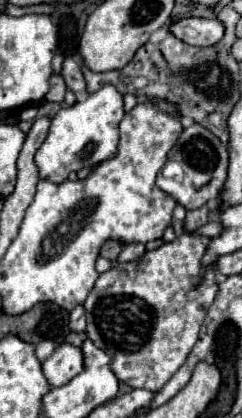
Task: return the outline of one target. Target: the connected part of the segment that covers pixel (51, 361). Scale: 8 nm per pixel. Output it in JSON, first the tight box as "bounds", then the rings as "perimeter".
{"bounds":[43,343,83,387],"perimeter":[[[67,343],[57,345],[53,355],[43,363],[43,373],[51,387],[67,385],[81,371],[83,371],[83,353],[79,347]]]}

